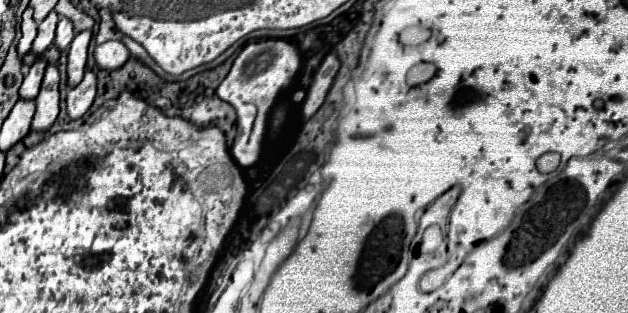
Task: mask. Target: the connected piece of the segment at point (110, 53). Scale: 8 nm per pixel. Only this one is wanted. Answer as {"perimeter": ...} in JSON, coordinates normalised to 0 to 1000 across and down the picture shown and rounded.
{"perimeter":[[[174,131],[151,157],[151,201],[164,227],[183,227],[183,220],[196,214],[196,201],[202,201],[202,188],[205,188],[205,163],[189,131]]]}

